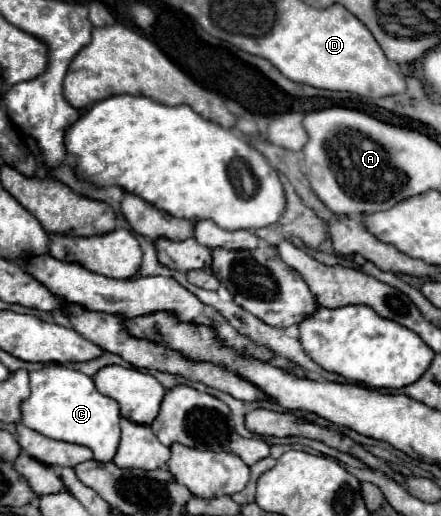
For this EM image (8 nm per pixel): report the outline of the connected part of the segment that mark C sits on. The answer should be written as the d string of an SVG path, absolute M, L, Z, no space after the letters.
M48 365L30 373L30 397L22 403L22 423L50 439L92 449L94 461L112 461L120 445L120 407L98 393L92 377L64 365Z

